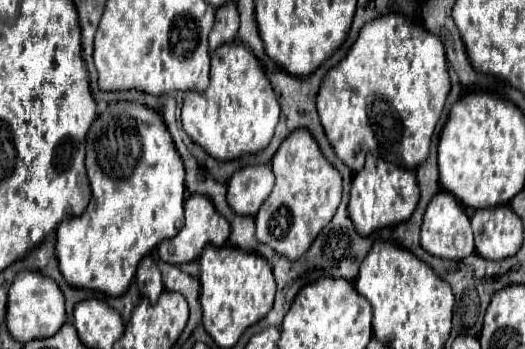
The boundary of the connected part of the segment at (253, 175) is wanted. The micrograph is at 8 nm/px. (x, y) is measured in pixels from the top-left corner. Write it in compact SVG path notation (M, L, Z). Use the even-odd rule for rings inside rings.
M270 164L246 166L228 182L228 204L236 214L256 216L262 202L274 188L274 172Z

